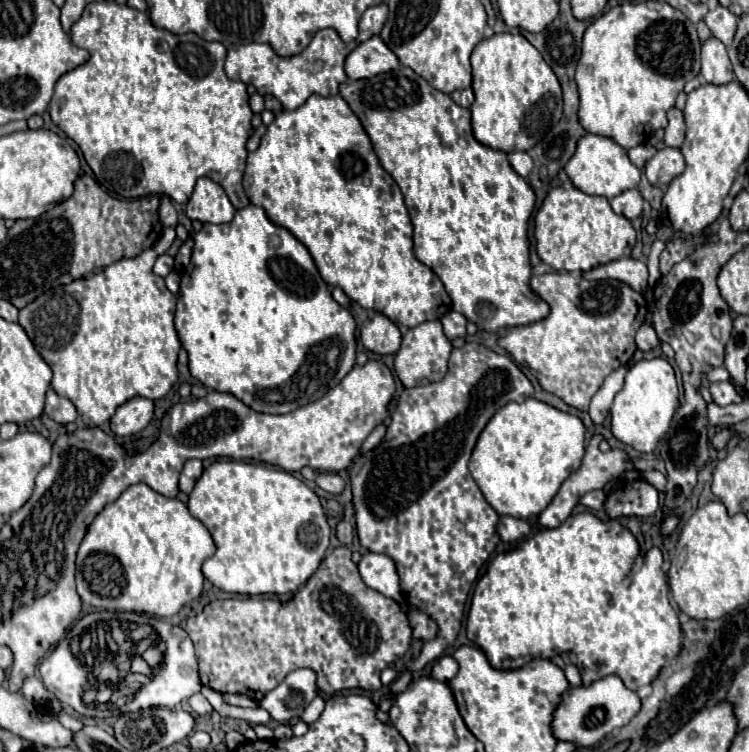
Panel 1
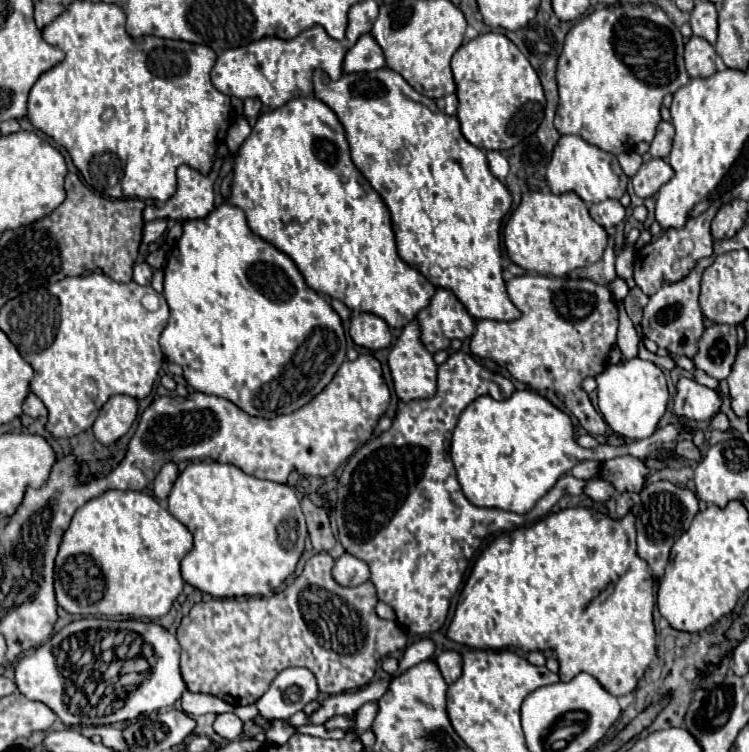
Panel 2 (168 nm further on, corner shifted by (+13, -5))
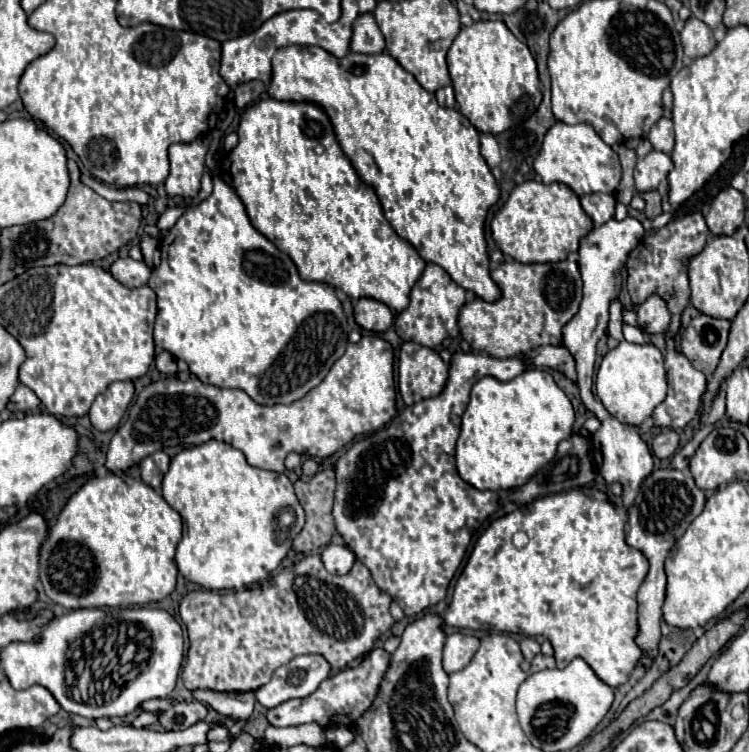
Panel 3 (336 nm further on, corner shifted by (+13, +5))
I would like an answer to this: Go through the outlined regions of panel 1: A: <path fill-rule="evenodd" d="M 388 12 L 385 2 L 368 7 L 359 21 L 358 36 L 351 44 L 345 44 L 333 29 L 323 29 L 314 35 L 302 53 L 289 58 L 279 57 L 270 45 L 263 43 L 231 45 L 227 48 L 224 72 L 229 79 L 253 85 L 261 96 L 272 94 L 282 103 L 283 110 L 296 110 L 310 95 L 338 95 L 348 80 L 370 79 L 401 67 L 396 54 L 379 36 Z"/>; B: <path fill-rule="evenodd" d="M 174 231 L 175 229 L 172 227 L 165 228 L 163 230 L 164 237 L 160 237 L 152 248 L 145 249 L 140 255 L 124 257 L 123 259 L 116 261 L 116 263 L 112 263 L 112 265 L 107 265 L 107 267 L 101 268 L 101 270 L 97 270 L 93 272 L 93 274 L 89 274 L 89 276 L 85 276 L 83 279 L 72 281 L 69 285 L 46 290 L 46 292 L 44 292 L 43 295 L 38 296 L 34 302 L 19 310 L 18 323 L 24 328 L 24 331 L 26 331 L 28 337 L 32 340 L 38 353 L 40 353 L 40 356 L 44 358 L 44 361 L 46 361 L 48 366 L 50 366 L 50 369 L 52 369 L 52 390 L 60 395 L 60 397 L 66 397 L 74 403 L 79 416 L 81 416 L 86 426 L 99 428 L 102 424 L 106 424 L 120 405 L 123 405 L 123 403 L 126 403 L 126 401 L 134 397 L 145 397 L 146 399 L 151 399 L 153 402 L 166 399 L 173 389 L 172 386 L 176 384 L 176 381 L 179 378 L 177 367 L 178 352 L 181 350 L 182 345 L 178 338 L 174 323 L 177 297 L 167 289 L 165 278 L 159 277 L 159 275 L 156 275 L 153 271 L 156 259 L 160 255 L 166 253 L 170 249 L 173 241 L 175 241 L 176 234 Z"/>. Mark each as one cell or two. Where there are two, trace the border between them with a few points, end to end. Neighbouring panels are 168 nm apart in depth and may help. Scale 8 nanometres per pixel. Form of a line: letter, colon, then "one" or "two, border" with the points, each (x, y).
A: two, border (378, 35), (374, 34), (363, 40), (345, 57), (343, 70), (349, 79)
B: one

